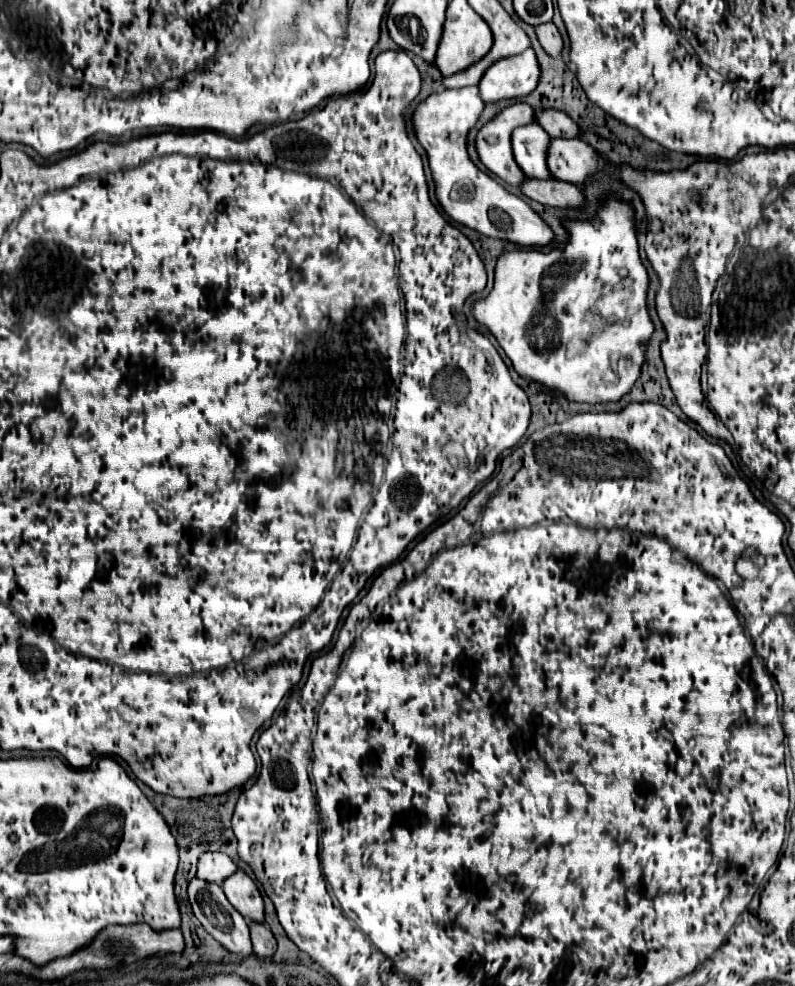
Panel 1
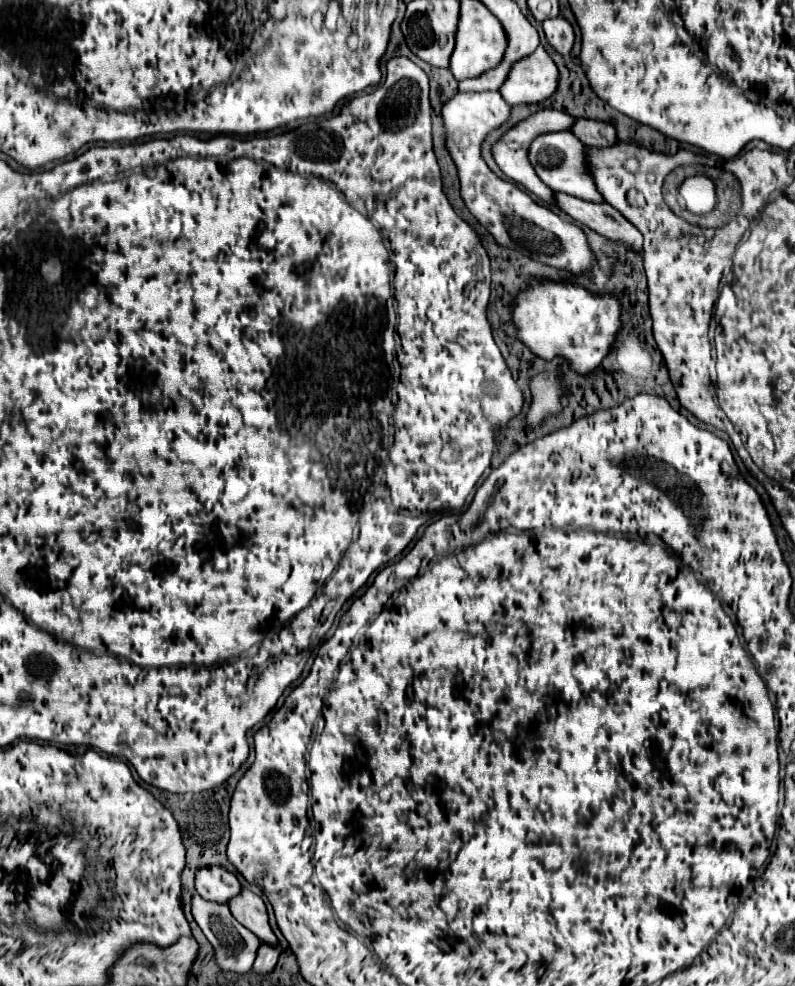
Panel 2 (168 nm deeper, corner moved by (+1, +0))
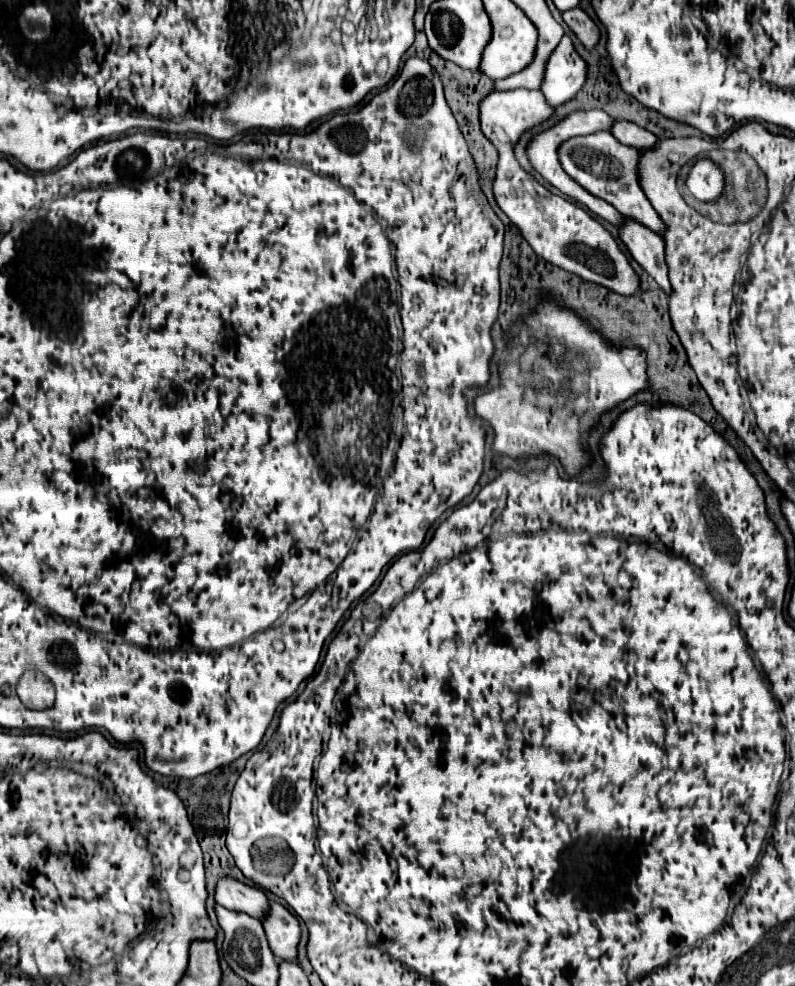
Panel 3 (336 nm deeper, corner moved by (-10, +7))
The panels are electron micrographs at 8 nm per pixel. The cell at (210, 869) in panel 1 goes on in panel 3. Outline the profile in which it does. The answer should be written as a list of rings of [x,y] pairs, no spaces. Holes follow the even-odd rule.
[[[221,878],[217,882],[215,900],[219,906],[227,910],[243,912],[257,920],[263,920],[269,914],[267,896],[259,888],[249,886],[245,882],[237,882],[233,878]]]

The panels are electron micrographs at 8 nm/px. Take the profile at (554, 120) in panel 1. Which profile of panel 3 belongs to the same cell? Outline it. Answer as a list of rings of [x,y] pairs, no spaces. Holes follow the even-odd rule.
[[[617,120],[615,128],[611,128],[611,134],[619,142],[633,146],[633,148],[641,148],[641,150],[645,150],[645,148],[649,150],[649,148],[655,148],[655,144],[659,144],[659,138],[653,132],[641,128],[633,122],[627,122],[627,120]]]

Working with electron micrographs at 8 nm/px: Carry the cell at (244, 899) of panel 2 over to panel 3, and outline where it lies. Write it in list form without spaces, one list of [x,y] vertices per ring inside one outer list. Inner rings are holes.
[[[271,902],[271,912],[263,920],[269,948],[279,960],[297,962],[297,944],[301,938],[301,928],[297,918],[283,908],[279,902]]]

